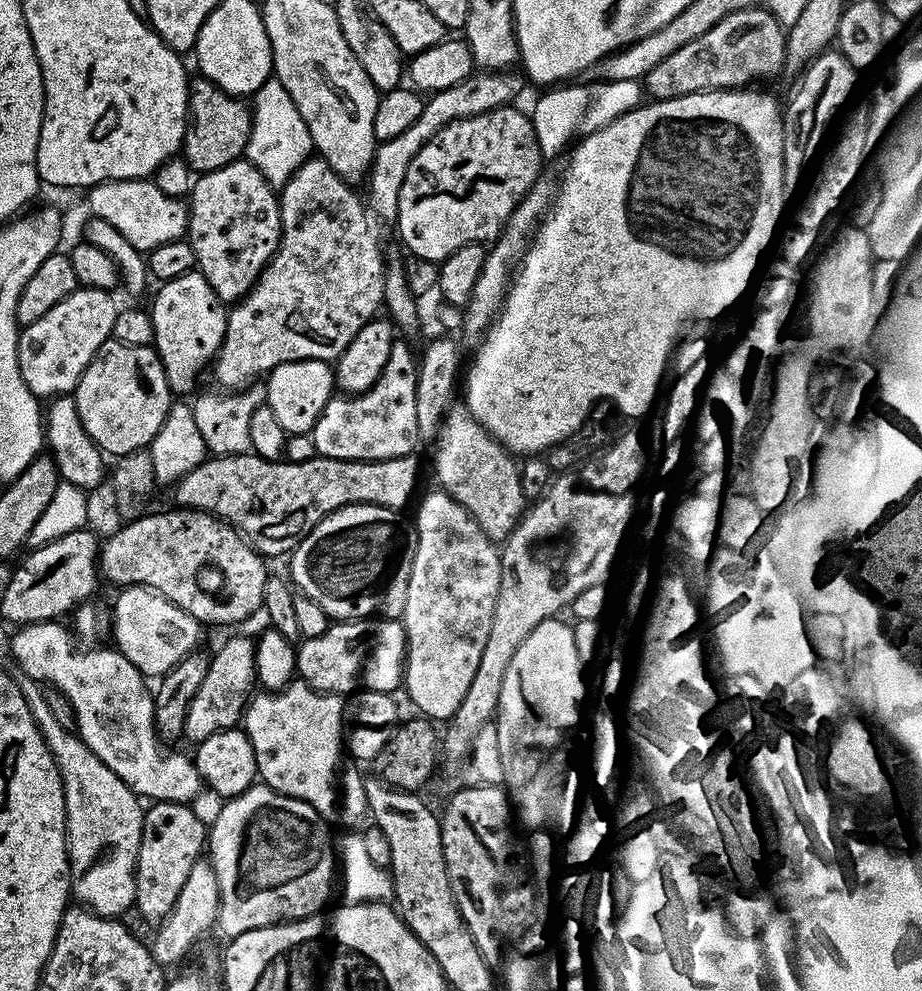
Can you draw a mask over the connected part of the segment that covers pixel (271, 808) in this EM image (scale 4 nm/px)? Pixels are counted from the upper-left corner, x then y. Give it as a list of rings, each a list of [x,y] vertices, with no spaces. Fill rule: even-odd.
[[[257,782],[252,785],[252,787],[247,788],[245,792],[242,794],[238,794],[237,796],[225,799],[223,801],[224,804],[221,806],[220,809],[216,812],[216,817],[213,818],[212,824],[210,820],[210,827],[207,829],[206,832],[206,856],[207,859],[210,861],[212,865],[212,869],[214,870],[214,874],[216,875],[216,889],[218,890],[218,894],[220,895],[220,901],[218,902],[218,914],[216,915],[216,922],[215,927],[217,929],[220,928],[220,932],[224,935],[224,938],[231,938],[233,936],[241,936],[242,934],[246,934],[250,930],[258,930],[259,928],[268,928],[272,924],[282,924],[285,922],[291,922],[293,920],[302,920],[309,916],[315,916],[317,914],[323,913],[325,909],[329,907],[328,899],[332,896],[332,883],[337,883],[338,880],[338,856],[337,853],[334,851],[334,836],[332,840],[332,836],[328,831],[330,831],[329,825],[326,823],[324,817],[319,816],[318,813],[314,810],[314,806],[310,806],[306,802],[302,802],[298,798],[290,798],[289,796],[283,796],[281,792],[275,792],[272,788],[269,788],[267,784],[263,782]]]

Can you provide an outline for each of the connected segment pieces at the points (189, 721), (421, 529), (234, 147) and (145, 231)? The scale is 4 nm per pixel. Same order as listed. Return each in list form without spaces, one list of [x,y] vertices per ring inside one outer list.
[[[232,636],[216,653],[211,653],[206,678],[198,686],[190,706],[186,710],[183,739],[192,740],[193,745],[201,744],[210,734],[223,728],[234,728],[241,723],[244,705],[248,703],[256,684],[256,653],[253,637]]]
[[[443,490],[428,492],[415,505],[416,520],[414,519],[414,558],[410,566],[410,582],[406,586],[406,604],[402,613],[404,633],[408,636],[408,655],[404,661],[403,687],[408,687],[408,696],[412,704],[417,708],[417,713],[431,718],[433,721],[451,721],[452,716],[462,706],[462,698],[466,698],[466,690],[470,690],[470,682],[474,682],[474,674],[478,671],[478,662],[482,662],[482,649],[486,647],[487,635],[490,634],[490,626],[493,624],[494,606],[498,602],[498,586],[500,585],[500,548],[486,534],[482,534],[482,526],[474,522],[474,518],[457,502],[453,496]]]
[[[193,75],[188,81],[188,118],[184,125],[184,142],[182,145],[182,159],[193,173],[199,174],[218,170],[230,162],[244,156],[244,147],[248,144],[250,130],[252,129],[251,107],[241,97],[231,96],[224,92],[214,82],[205,76]]]
[[[148,178],[138,180],[107,180],[87,189],[88,212],[110,222],[139,252],[148,253],[162,242],[181,239],[188,227],[188,205],[183,199],[164,194]]]

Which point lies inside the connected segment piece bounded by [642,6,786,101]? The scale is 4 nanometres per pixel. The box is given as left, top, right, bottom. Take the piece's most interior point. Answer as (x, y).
(748, 45)

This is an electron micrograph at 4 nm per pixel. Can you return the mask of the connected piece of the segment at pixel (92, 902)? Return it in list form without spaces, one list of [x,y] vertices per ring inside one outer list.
[[[17,667],[11,669],[10,675],[18,690],[22,690],[22,698],[26,698],[26,706],[30,706],[34,722],[60,771],[66,806],[64,837],[68,843],[71,899],[88,911],[95,912],[97,916],[123,917],[123,912],[136,903],[136,863],[145,813],[141,797],[128,788],[126,782],[122,782],[122,778],[118,778],[118,774],[114,774],[114,770],[110,770],[110,766],[106,766],[106,762],[102,762],[102,758],[98,758],[98,754],[94,754],[94,750],[90,750],[90,746],[86,746],[86,742],[75,731],[64,728],[55,720],[54,714],[50,714],[50,706],[46,706],[44,701],[46,692],[41,681],[30,678]]]

